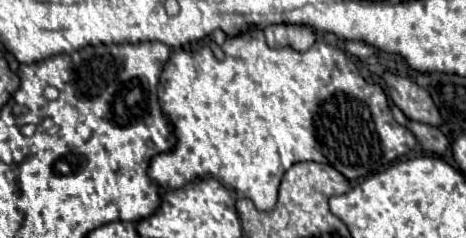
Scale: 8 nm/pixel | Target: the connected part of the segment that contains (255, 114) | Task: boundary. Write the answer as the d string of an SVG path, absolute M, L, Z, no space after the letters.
M251 29L247 33L241 33L237 37L227 39L225 45L223 45L223 51L225 51L225 59L223 61L219 61L211 53L209 47L203 47L201 51L173 51L171 57L169 57L169 63L167 63L163 75L161 75L159 103L161 103L163 113L173 123L173 131L175 131L175 137L177 137L177 145L175 145L175 149L171 153L161 153L161 155L153 157L153 161L149 165L149 177L159 187L163 187L165 191L175 191L175 189L179 189L179 187L183 187L183 185L187 185L191 181L203 179L203 177L215 177L221 183L225 183L227 187L235 189L239 195L249 197L259 211L271 211L275 207L275 203L277 203L277 197L279 197L279 183L281 183L283 175L289 171L289 167L295 165L295 163L301 163L301 161L327 163L327 165L335 167L339 173L343 173L349 181L357 181L361 177L375 175L375 171L385 171L389 167L389 163L393 163L397 157L409 153L417 145L415 135L407 127L399 125L393 119L385 91L379 85L375 85L375 83L367 83L361 77L361 73L357 71L355 63L345 55L345 51L341 51L335 45L325 43L323 39L317 39L309 51L297 53L291 47L283 47L283 49L271 49L271 47L267 47L263 31Z

